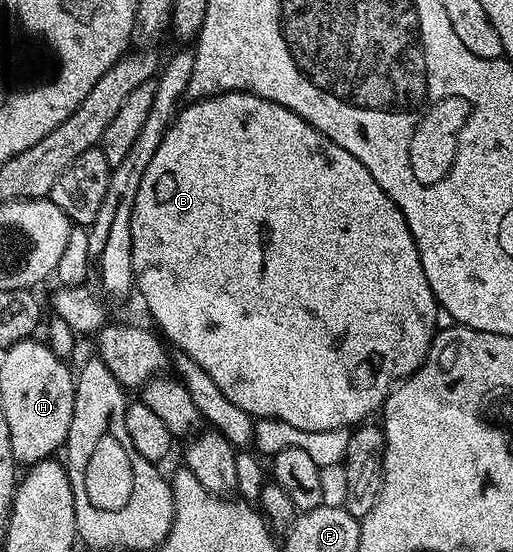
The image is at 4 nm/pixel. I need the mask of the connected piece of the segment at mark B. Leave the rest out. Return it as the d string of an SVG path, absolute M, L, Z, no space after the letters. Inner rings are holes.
M221 92L218 96L206 96L203 100L195 100L186 103L184 107L174 116L172 124L165 132L163 142L159 142L159 150L151 158L147 171L143 174L143 182L139 182L139 194L135 194L135 210L131 210L131 262L133 263L133 279L136 291L141 291L141 296L145 299L145 304L149 307L149 312L153 315L153 320L158 324L160 335L174 349L186 352L207 374L211 374L215 386L235 402L244 412L248 412L254 418L268 418L270 420L282 420L287 422L287 426L295 426L299 430L339 430L346 426L356 426L368 421L373 411L380 409L384 405L385 399L393 391L395 385L410 376L419 365L423 364L429 356L429 348L433 344L433 338L438 331L437 312L439 316L439 305L431 286L427 282L427 274L423 274L423 262L419 262L419 250L415 246L415 238L411 238L411 230L395 202L387 198L383 186L371 178L371 170L359 162L343 146L335 146L331 138L327 138L315 126L311 126L299 114L295 114L289 108L279 106L262 96L256 96L253 92Z

